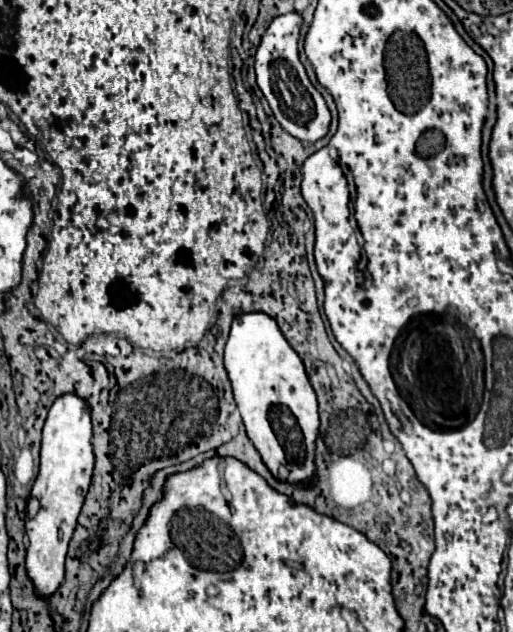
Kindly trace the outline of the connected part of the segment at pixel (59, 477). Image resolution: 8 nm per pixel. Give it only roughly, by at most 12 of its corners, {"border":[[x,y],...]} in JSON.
{"border":[[56,398],[44,424],[40,510],[26,572],[40,598],[64,558],[94,468],[88,404]]}

